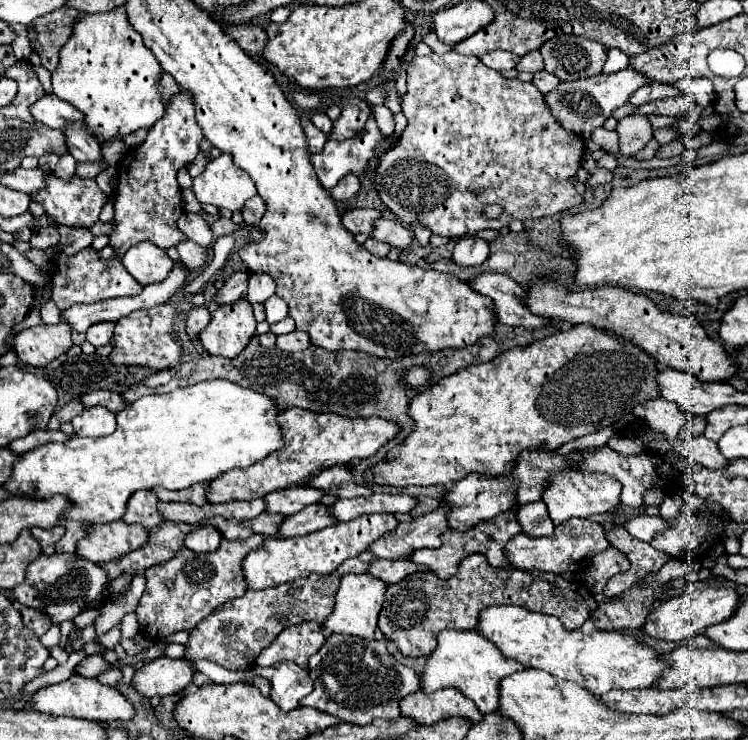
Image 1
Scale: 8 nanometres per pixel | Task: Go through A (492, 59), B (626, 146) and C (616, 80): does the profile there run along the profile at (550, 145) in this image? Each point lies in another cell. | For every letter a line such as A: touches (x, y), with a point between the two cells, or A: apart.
A: touches (488, 66)
B: apart
C: touches (560, 123)

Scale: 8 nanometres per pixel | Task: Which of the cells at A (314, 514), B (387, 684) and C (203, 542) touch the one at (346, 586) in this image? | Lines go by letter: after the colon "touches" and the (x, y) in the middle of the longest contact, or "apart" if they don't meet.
A: apart
B: touches (351, 635)
C: apart

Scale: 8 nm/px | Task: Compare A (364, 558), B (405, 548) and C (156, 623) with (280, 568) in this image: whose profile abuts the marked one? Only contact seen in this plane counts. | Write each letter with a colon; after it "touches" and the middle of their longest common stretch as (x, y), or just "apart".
A: touches (349, 558)
B: touches (380, 536)
C: touches (242, 562)

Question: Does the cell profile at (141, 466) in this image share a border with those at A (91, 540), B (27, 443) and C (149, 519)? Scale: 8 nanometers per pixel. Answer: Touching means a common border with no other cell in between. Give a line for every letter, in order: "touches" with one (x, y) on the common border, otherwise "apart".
A: touches (106, 523)
B: touches (46, 443)
C: touches (130, 496)

